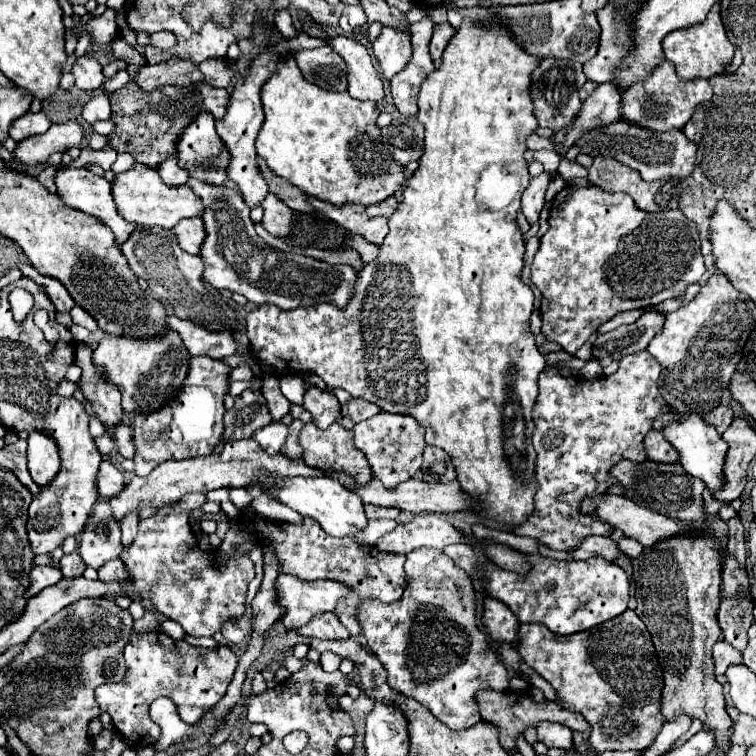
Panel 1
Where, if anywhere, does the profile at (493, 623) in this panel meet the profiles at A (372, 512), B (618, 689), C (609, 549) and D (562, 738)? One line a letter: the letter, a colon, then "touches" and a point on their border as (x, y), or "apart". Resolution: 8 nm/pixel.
A: apart
B: touches (517, 635)
C: apart
D: apart

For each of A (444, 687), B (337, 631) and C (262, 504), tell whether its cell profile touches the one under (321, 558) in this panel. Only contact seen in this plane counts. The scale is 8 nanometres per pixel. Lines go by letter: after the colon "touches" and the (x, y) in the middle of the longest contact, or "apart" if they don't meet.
A: touches (379, 599)
B: touches (342, 623)
C: touches (278, 520)

